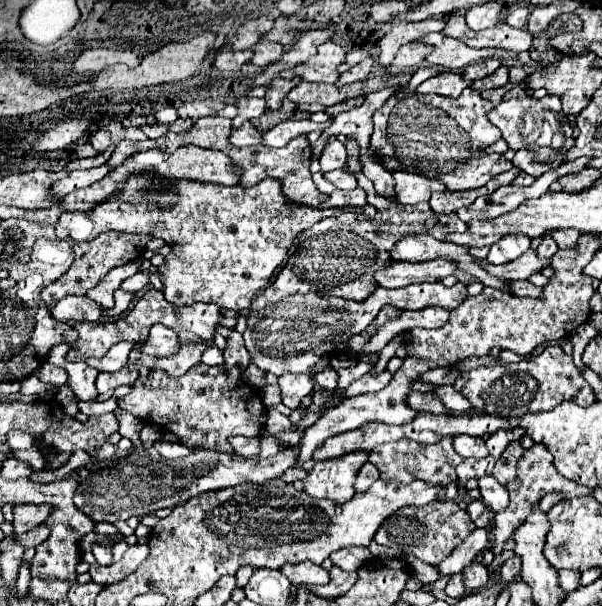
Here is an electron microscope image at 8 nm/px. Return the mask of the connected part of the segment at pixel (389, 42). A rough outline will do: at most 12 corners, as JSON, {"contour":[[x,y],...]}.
{"contour":[[445,20],[393,22],[381,38],[379,62],[389,66],[395,52],[429,32],[441,32]]}

